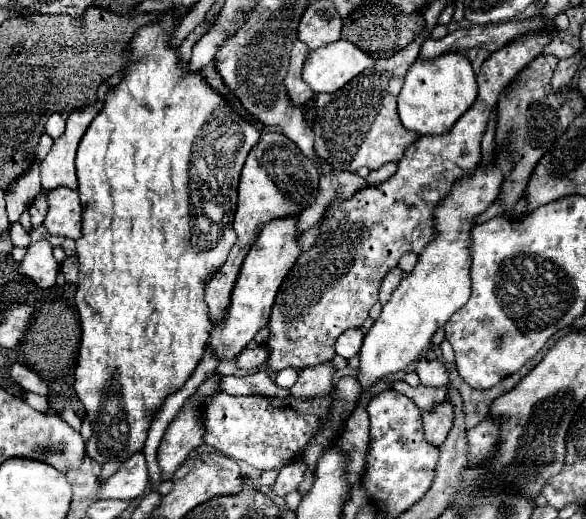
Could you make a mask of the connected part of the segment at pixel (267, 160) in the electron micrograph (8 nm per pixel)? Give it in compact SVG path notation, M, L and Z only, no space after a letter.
M263 132L261 140L253 146L253 150L247 156L247 162L241 170L241 182L239 182L239 202L237 212L233 220L233 230L237 234L237 242L231 248L227 262L211 276L205 284L205 300L211 310L211 320L221 320L223 310L229 304L229 294L233 288L233 282L239 274L239 268L243 264L243 258L247 256L249 248L257 240L259 232L265 224L285 218L285 216L297 216L305 208L309 208L319 194L319 174L315 166L301 154L301 150L285 136L275 132Z

